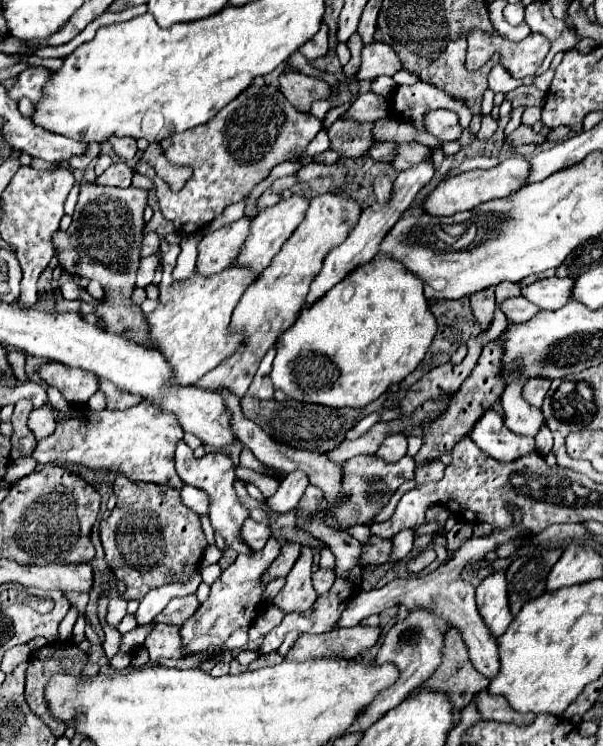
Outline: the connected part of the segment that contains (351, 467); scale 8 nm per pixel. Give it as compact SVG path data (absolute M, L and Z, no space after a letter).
M359 455L349 459L349 463L343 463L343 487L347 493L351 493L351 499L347 497L345 505L333 507L335 517L325 517L325 521L333 529L347 529L353 523L365 525L387 505L387 501L403 481L413 479L413 469L415 469L415 463L407 455L397 463L385 463L375 455Z

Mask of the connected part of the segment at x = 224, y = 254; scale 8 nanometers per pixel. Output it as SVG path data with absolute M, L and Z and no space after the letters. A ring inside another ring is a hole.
M241 217L239 221L225 225L209 235L205 235L197 245L197 273L199 275L213 275L229 267L249 233L249 219Z

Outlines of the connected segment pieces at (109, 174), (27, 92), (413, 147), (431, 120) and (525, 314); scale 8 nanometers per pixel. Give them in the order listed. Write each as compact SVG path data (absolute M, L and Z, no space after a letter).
M115 163L101 177L97 177L101 185L109 187L131 187L131 179L133 179L133 169L127 167L125 163Z
M43 67L25 69L19 75L15 87L9 91L9 97L15 99L15 101L19 101L21 97L27 97L27 99L31 99L35 103L41 97L41 91L43 91L45 81L49 79L49 73L51 71L49 69L43 69Z
M399 143L399 151L397 151L397 157L393 159L393 167L397 171L405 171L405 169L411 169L413 165L425 161L431 157L431 149L425 147L425 145L419 145L419 143Z
M437 109L425 113L425 131L429 131L441 143L445 143L445 141L457 141L463 129L457 123L457 115L453 115L453 111Z
M511 297L501 303L501 311L509 323L525 323L539 311L539 307L533 307L525 297Z

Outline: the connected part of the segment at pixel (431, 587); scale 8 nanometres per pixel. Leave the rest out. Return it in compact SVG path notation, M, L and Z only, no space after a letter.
M515 519L513 527L507 527L507 529L493 529L489 535L483 535L483 537L471 537L467 539L459 549L457 553L453 555L451 561L447 561L445 565L441 565L439 569L435 569L433 573L425 575L425 577L411 577L411 579L393 579L391 583L387 583L385 587L381 589L371 589L371 591L359 591L359 595L353 595L353 599L347 603L345 611L341 613L339 621L333 629L347 629L347 627L355 627L359 625L365 617L369 615L379 615L383 613L385 609L389 607L395 607L395 605L405 605L407 611L415 611L415 609L429 609L435 617L443 619L445 623L449 623L451 627L459 629L465 645L467 645L467 653L469 653L469 659L473 663L473 667L483 673L487 679L491 679L497 671L499 671L499 659L497 659L497 639L489 635L489 629L485 627L479 611L477 611L477 605L475 605L475 587L471 583L465 583L461 579L461 571L465 565L469 563L475 563L475 561L481 561L485 559L485 555L489 551L495 551L501 543L509 543L513 539L519 539L519 537L525 537L525 529L521 525L519 519Z

